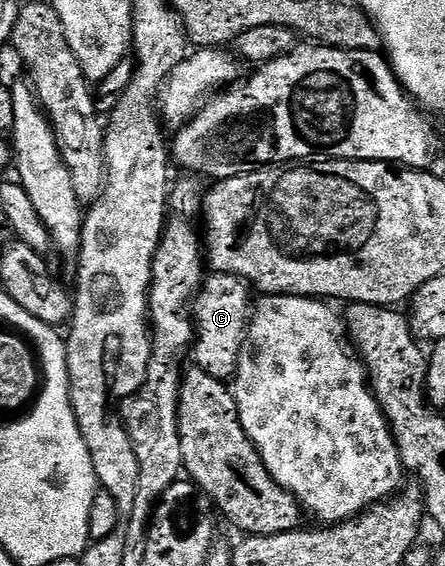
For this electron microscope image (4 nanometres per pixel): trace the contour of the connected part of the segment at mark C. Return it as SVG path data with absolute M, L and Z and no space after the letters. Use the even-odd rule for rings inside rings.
M214 272L205 279L195 298L195 344L191 354L197 360L194 361L196 368L223 382L237 376L237 368L247 349L251 310L255 305L255 301L249 298L249 289L250 282L241 277Z

